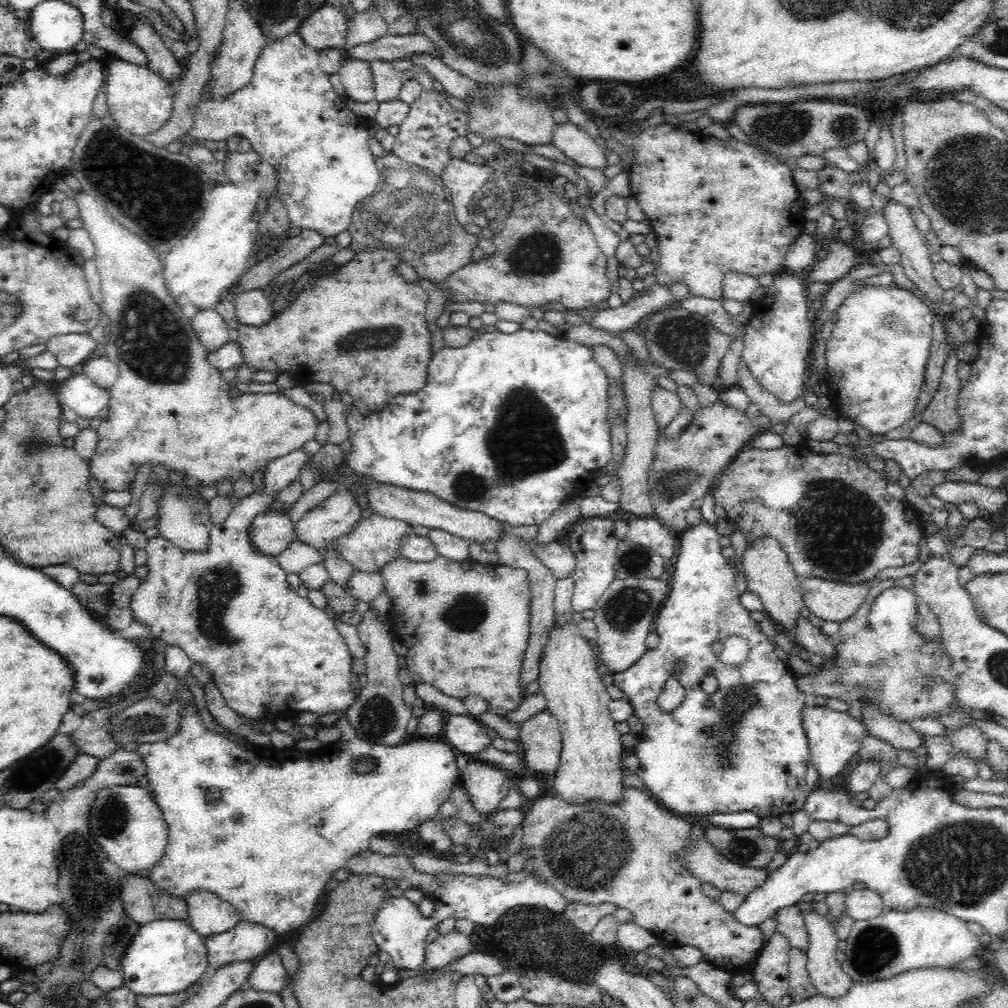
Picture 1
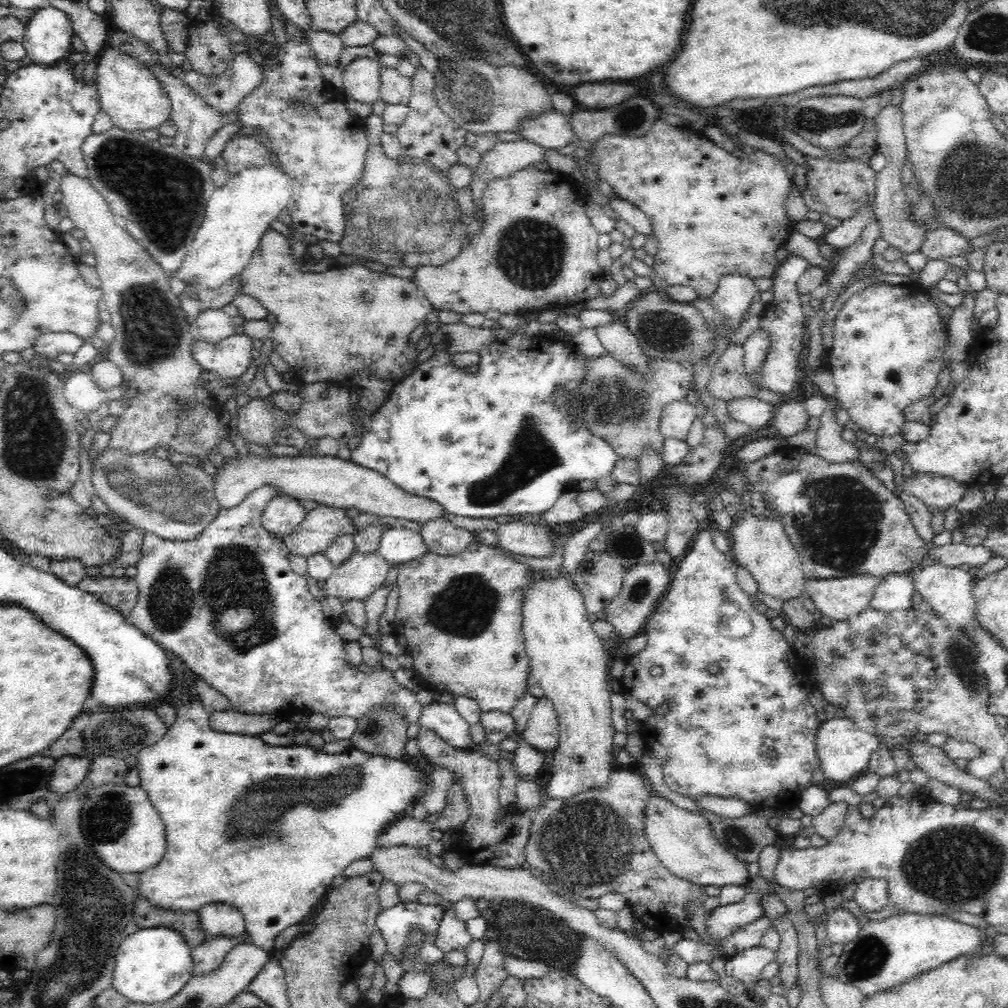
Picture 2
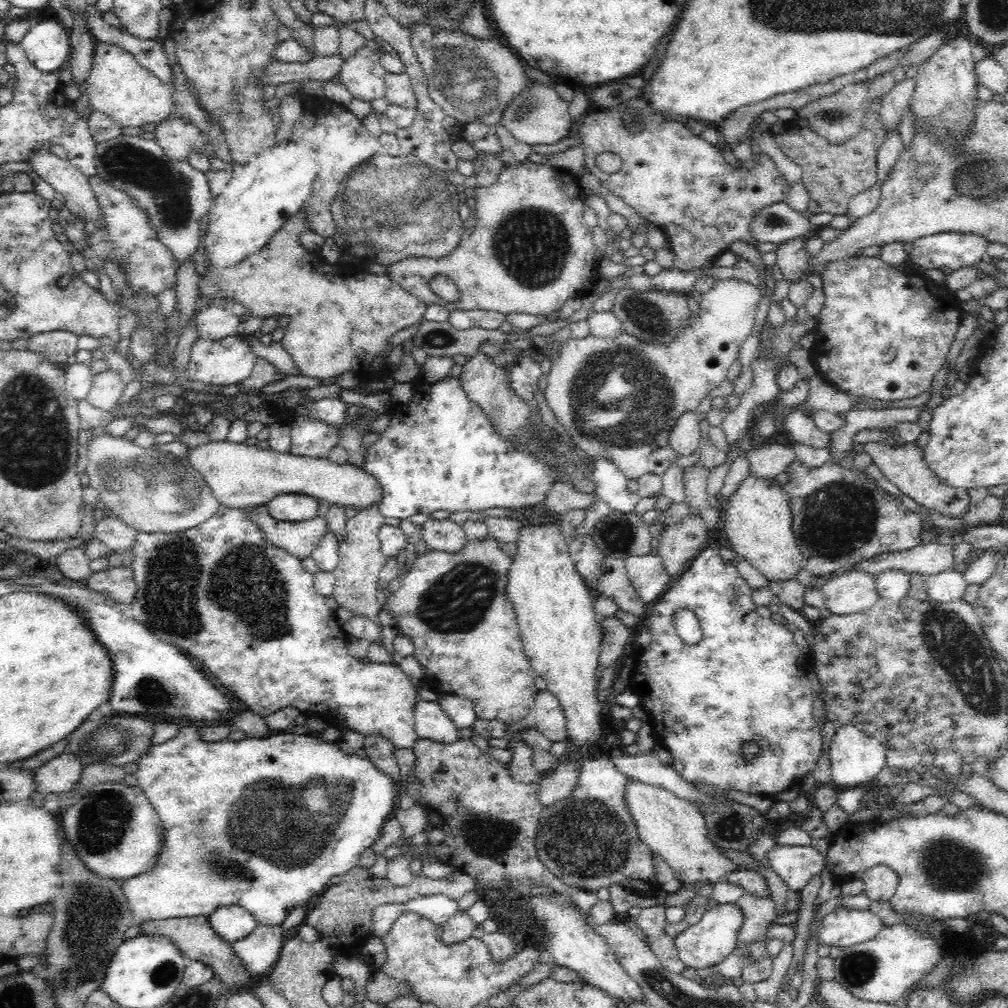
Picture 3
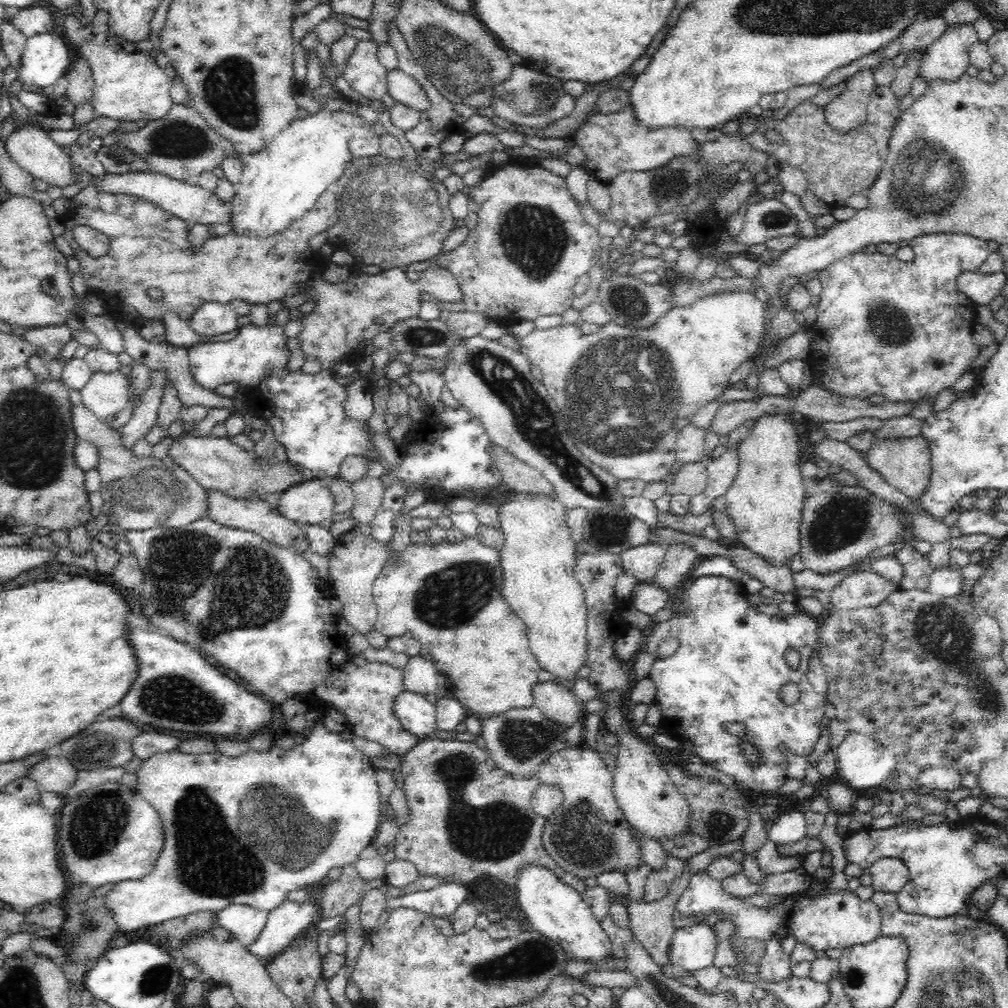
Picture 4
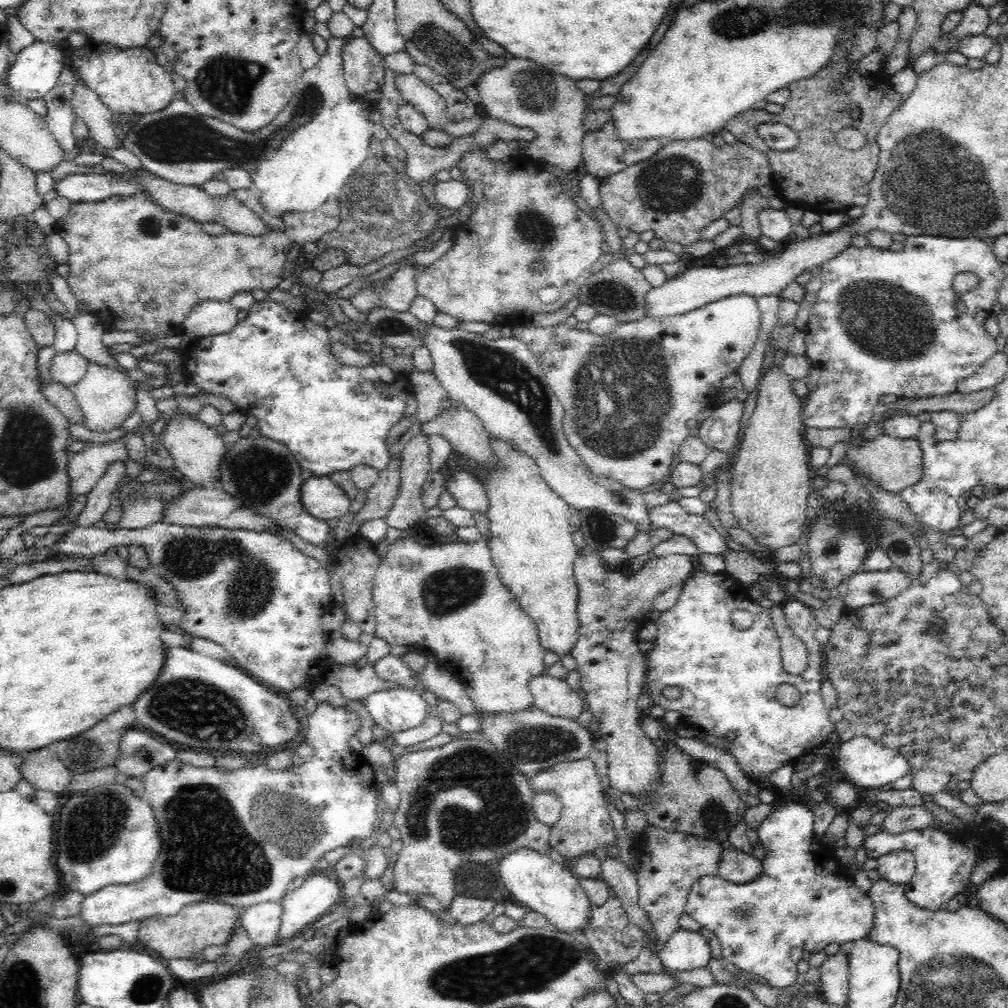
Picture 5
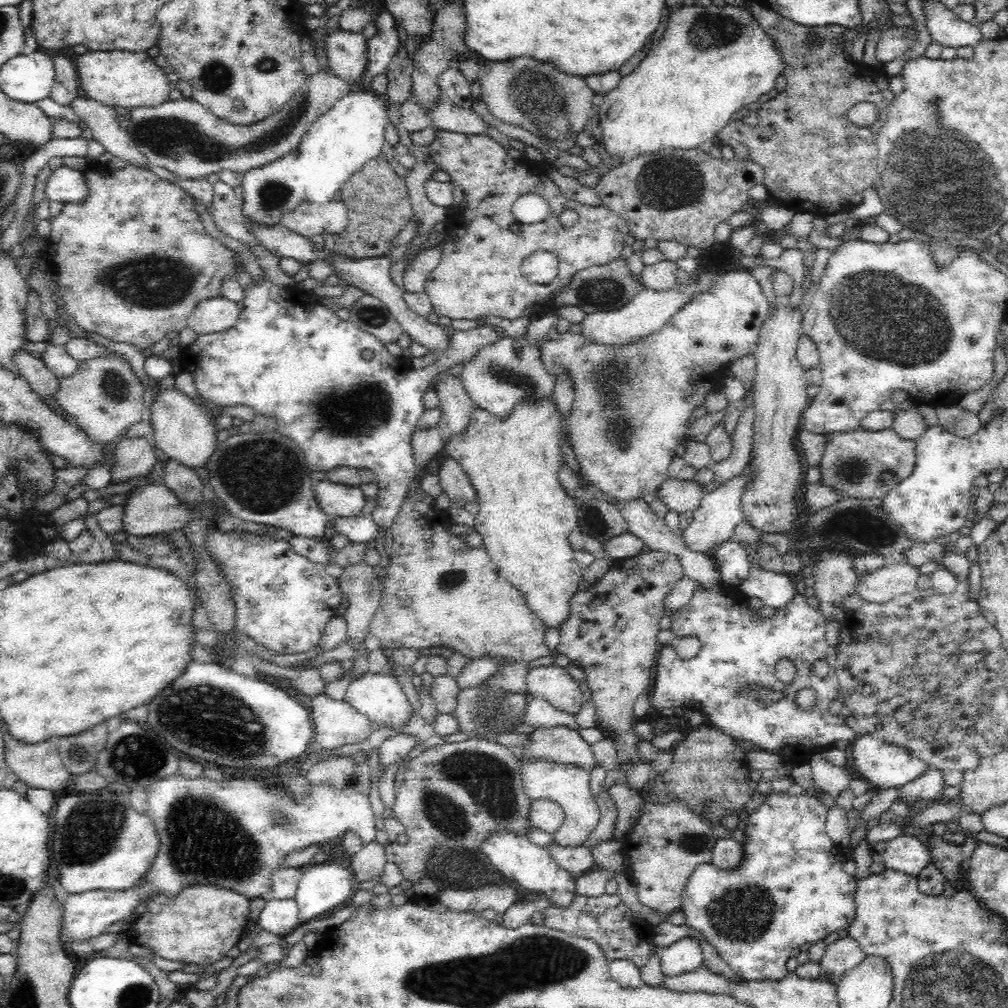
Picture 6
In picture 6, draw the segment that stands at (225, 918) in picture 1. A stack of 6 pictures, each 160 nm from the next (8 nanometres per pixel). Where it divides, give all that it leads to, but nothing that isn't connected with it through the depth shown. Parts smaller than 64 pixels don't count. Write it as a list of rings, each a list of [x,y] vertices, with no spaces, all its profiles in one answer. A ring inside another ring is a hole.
[[[267,899],[257,922],[263,930],[268,930],[281,938],[301,925],[300,909],[294,899]]]

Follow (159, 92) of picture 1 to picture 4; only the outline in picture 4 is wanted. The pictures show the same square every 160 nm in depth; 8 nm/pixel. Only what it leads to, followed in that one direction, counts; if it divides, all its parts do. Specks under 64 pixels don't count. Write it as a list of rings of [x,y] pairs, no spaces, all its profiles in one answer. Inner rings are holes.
[[[72,10],[66,14],[66,36],[70,44],[78,52],[76,55],[84,59],[90,67],[94,81],[91,105],[96,115],[106,116],[114,120],[134,122],[140,119],[150,121],[166,116],[172,108],[170,94],[171,80],[165,69],[156,63],[155,58],[140,51],[135,43],[130,43],[118,35],[112,34],[106,24],[106,12],[98,11],[93,23],[81,26],[79,18],[72,16]]]

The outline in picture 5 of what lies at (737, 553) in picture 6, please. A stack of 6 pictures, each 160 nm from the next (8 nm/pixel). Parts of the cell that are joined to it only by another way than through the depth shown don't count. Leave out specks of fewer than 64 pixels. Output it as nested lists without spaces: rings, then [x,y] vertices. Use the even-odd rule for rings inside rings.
[[[669,501],[664,506],[650,509],[649,517],[656,529],[668,529],[674,535],[682,534],[691,538],[700,553],[724,556],[730,551],[725,538],[707,519],[688,514],[676,501]]]

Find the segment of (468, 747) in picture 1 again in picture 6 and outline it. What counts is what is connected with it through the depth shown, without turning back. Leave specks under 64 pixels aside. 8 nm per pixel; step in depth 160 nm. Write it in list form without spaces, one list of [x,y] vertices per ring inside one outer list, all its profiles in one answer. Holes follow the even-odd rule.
[[[368,671],[350,682],[344,695],[344,701],[348,702],[357,712],[364,714],[370,722],[374,721],[374,723],[389,725],[397,729],[406,725],[413,714],[400,682],[391,673],[385,671],[380,674]]]

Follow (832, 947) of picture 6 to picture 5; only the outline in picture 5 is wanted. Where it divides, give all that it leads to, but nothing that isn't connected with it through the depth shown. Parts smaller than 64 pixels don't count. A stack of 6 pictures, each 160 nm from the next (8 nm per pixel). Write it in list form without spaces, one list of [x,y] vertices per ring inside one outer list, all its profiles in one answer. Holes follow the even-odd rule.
[[[837,950],[826,956],[821,966],[821,979],[817,989],[830,1004],[846,1006],[849,994],[849,964],[847,954]]]

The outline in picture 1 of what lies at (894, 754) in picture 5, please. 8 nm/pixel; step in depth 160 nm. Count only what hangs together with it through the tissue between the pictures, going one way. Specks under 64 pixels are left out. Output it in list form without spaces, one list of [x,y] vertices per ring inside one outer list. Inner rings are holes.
[[[817,705],[804,708],[804,731],[810,745],[811,765],[822,778],[834,778],[848,768],[852,758],[859,754],[865,737],[869,735],[862,721],[851,718],[845,712]]]

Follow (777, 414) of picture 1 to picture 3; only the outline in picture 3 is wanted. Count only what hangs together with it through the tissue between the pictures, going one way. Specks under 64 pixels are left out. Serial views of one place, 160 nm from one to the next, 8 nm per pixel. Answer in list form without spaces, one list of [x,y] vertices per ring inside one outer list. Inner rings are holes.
[[[793,408],[787,417],[781,417],[781,428],[788,432],[796,443],[818,449],[829,449],[831,433],[824,432],[813,423],[810,414]]]

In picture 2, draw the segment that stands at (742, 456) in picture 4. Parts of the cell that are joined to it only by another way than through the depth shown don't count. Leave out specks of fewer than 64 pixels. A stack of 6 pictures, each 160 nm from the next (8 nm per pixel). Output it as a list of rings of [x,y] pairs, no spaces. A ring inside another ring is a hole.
[[[750,505],[745,512],[735,515],[729,540],[732,541],[730,552],[734,555],[735,562],[752,573],[761,592],[782,601],[804,593],[806,578],[798,553],[777,516],[756,515]]]

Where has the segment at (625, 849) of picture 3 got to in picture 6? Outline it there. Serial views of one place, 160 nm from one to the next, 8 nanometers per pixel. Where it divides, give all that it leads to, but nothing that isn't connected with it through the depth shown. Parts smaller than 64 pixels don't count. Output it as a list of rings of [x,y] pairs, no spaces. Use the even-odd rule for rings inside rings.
[[[520,757],[521,782],[524,793],[531,802],[552,800],[557,802],[565,814],[562,826],[555,832],[556,843],[563,846],[584,845],[585,841],[597,832],[600,818],[596,801],[590,795],[589,773],[574,764],[548,762],[543,758]]]

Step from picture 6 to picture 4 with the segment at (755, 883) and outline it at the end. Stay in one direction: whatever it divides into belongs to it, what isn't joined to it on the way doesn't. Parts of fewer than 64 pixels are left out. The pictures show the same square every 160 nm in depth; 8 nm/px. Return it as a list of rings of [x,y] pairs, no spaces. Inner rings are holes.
[[[802,811],[786,812],[778,816],[778,820],[767,828],[768,839],[777,847],[794,845],[807,838],[807,822]],[[696,873],[690,877],[688,886],[676,902],[675,911],[684,916],[703,916],[716,913],[719,920],[728,921],[734,926],[731,946],[738,954],[741,944],[746,939],[754,939],[764,945],[764,954],[757,963],[758,973],[746,978],[750,983],[754,980],[767,980],[780,984],[792,975],[792,962],[784,953],[782,940],[792,935],[796,942],[810,946],[812,950],[826,951],[830,948],[843,948],[868,944],[876,940],[881,932],[881,912],[872,899],[862,900],[855,891],[836,889],[826,892],[827,885],[816,894],[808,894],[807,890],[792,894],[778,894],[777,899],[767,906],[759,907],[748,903],[745,898],[732,896],[724,890],[721,881],[706,873]]]

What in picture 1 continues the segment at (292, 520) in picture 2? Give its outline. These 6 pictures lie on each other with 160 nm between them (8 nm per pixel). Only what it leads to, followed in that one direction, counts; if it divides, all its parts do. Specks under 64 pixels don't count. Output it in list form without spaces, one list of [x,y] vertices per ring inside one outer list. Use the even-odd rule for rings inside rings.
[[[267,510],[252,521],[249,537],[258,552],[277,556],[295,540],[295,525],[287,512]]]

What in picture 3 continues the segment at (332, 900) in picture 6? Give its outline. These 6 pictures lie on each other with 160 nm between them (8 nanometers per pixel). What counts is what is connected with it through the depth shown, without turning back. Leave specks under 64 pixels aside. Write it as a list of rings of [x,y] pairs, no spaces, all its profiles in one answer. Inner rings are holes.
[[[283,922],[274,926],[258,925],[246,938],[231,943],[244,968],[254,977],[262,978],[279,959],[282,945],[294,930],[285,929]]]

